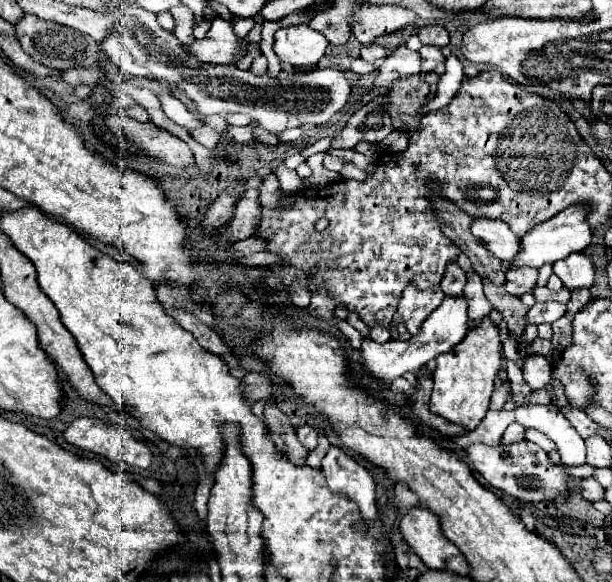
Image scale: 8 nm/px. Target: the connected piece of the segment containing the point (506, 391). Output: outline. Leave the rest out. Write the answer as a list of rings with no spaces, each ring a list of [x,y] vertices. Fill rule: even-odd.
[[[504,381],[504,383],[500,383],[500,385],[494,387],[490,409],[494,409],[494,411],[506,409],[508,403],[510,403],[510,385],[508,385],[508,381]]]

